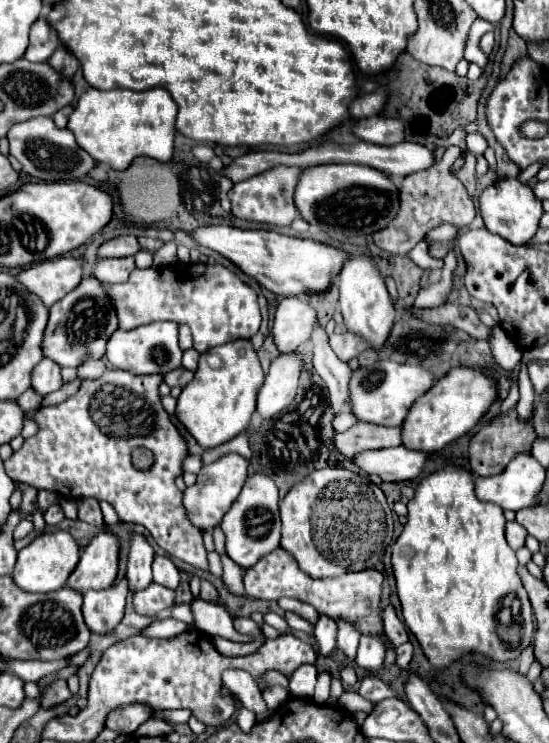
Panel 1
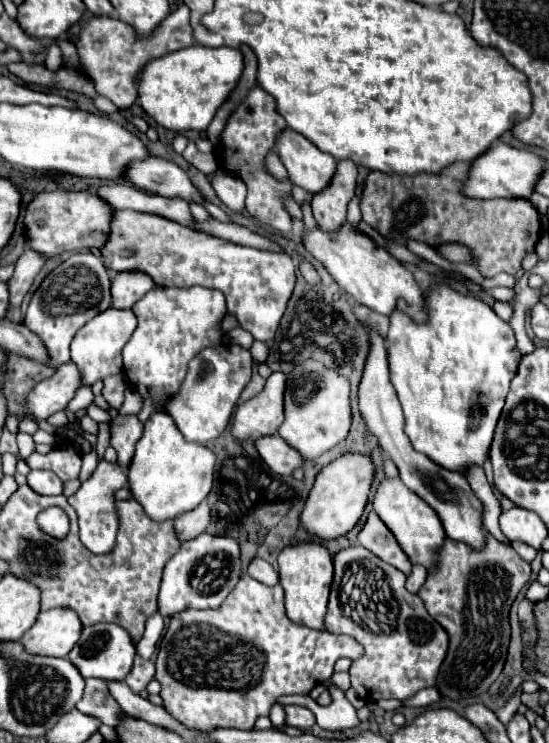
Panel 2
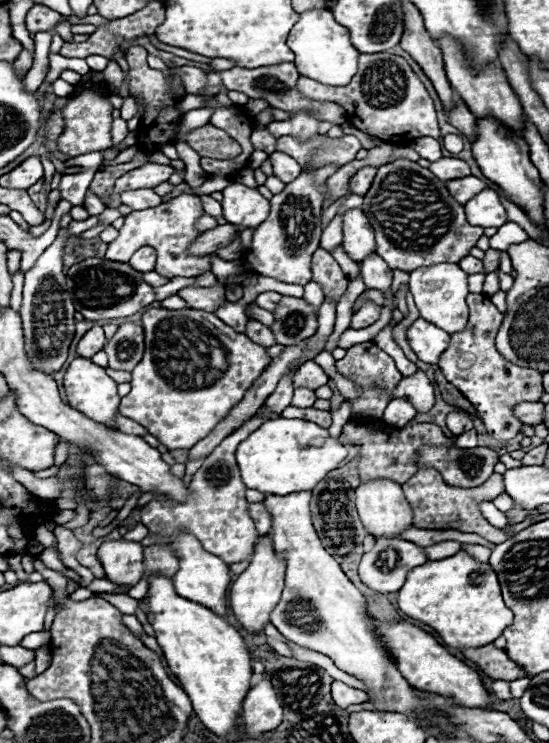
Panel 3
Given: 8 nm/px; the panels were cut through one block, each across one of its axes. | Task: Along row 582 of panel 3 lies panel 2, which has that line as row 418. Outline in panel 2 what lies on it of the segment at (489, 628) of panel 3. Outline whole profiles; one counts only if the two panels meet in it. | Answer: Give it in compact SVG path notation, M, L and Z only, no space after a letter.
M438 286L426 292L426 304L430 312L430 322L426 324L414 324L402 312L404 308L398 308L398 312L390 316L390 380L404 410L404 432L414 450L426 454L442 468L464 472L470 466L484 466L488 460L494 428L522 354L516 348L512 328L476 296L458 294L448 286Z

